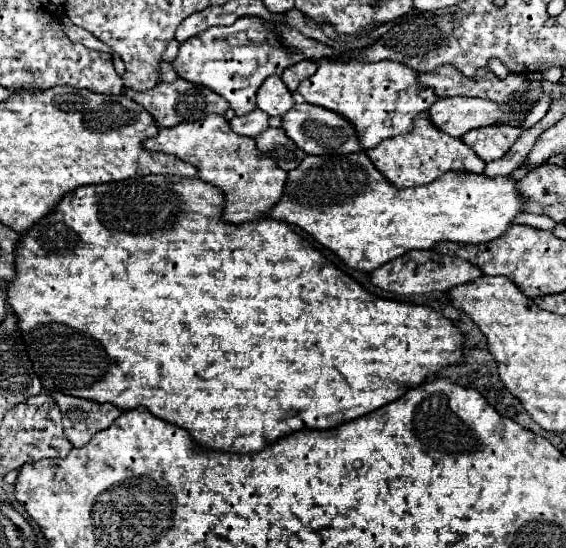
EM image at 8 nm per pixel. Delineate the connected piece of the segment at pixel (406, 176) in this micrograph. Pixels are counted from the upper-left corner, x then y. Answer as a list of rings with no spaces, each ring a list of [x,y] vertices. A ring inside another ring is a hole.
[[[423,112],[419,114],[419,118],[415,118],[415,128],[409,134],[383,140],[379,146],[367,150],[367,156],[371,158],[375,168],[397,188],[429,184],[447,170],[467,170],[467,172],[485,170],[483,158],[479,158],[475,150],[471,150],[461,138],[451,138],[449,134],[439,130],[431,122],[429,112]]]

